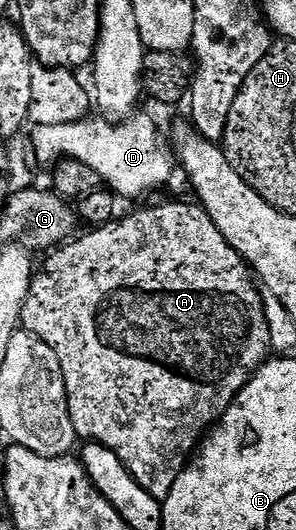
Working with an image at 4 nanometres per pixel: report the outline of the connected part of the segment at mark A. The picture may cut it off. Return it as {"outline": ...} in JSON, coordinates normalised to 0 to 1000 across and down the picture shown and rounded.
{"outline":[[[561,381],[551,389],[507,389],[416,409],[368,425],[307,432],[280,449],[253,447],[166,481],[155,504],[132,508],[101,536],[101,557],[74,583],[71,621],[118,630],[162,657],[189,664],[216,702],[230,740],[230,777],[243,785],[250,813],[267,828],[331,834],[392,853],[432,891],[517,940],[557,943],[581,928],[581,913],[632,879],[635,866],[666,851],[689,821],[747,796],[797,747],[845,723],[851,702],[875,698],[916,674],[905,596],[892,592],[885,547],[831,494],[743,445],[743,430],[716,423],[716,408],[676,385]]]}

